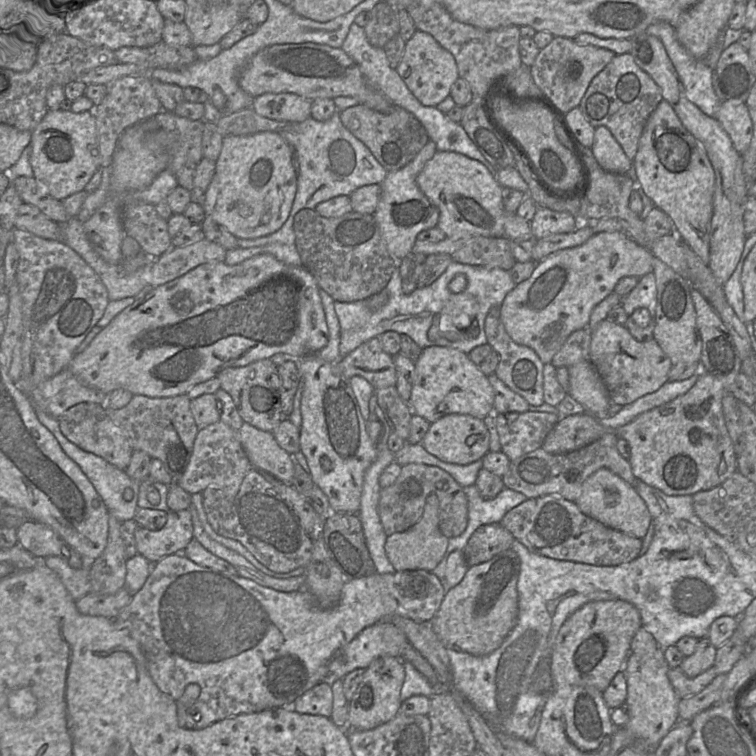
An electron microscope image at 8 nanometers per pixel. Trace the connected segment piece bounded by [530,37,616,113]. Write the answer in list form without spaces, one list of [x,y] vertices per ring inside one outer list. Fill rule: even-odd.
[[[554,37],[553,40],[541,49],[530,66],[531,76],[537,87],[560,110],[567,113],[578,107],[592,79],[602,71],[616,54],[608,49],[592,45],[577,44],[574,39]],[[574,62],[581,64],[581,73],[572,77],[570,65]]]

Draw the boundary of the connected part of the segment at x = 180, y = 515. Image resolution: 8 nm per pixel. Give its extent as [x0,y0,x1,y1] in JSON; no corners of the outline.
[135,510,193,563]

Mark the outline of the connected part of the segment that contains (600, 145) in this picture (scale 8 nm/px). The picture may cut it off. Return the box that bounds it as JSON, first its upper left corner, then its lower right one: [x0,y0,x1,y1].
[591,126,632,174]

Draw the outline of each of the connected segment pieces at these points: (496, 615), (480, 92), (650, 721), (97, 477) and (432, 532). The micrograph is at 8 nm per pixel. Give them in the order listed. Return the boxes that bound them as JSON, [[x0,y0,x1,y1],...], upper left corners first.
[[430,548,521,656],[406,3,522,99],[622,647,680,751],[35,409,139,522],[385,494,448,571]]

